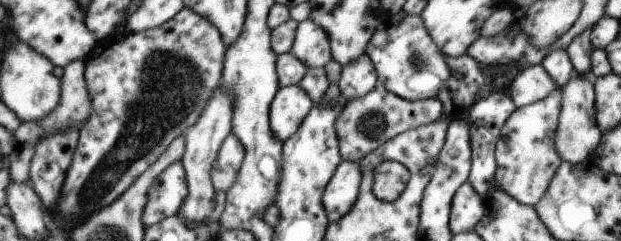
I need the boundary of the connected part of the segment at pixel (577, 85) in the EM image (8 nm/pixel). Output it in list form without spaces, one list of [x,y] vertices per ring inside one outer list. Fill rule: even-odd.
[[[571,76],[571,80],[567,82],[567,86],[561,88],[561,92],[563,92],[563,104],[561,104],[561,116],[559,116],[559,126],[557,126],[555,148],[563,162],[581,164],[583,160],[593,160],[593,152],[601,144],[601,128],[595,116],[593,80],[587,76]]]

